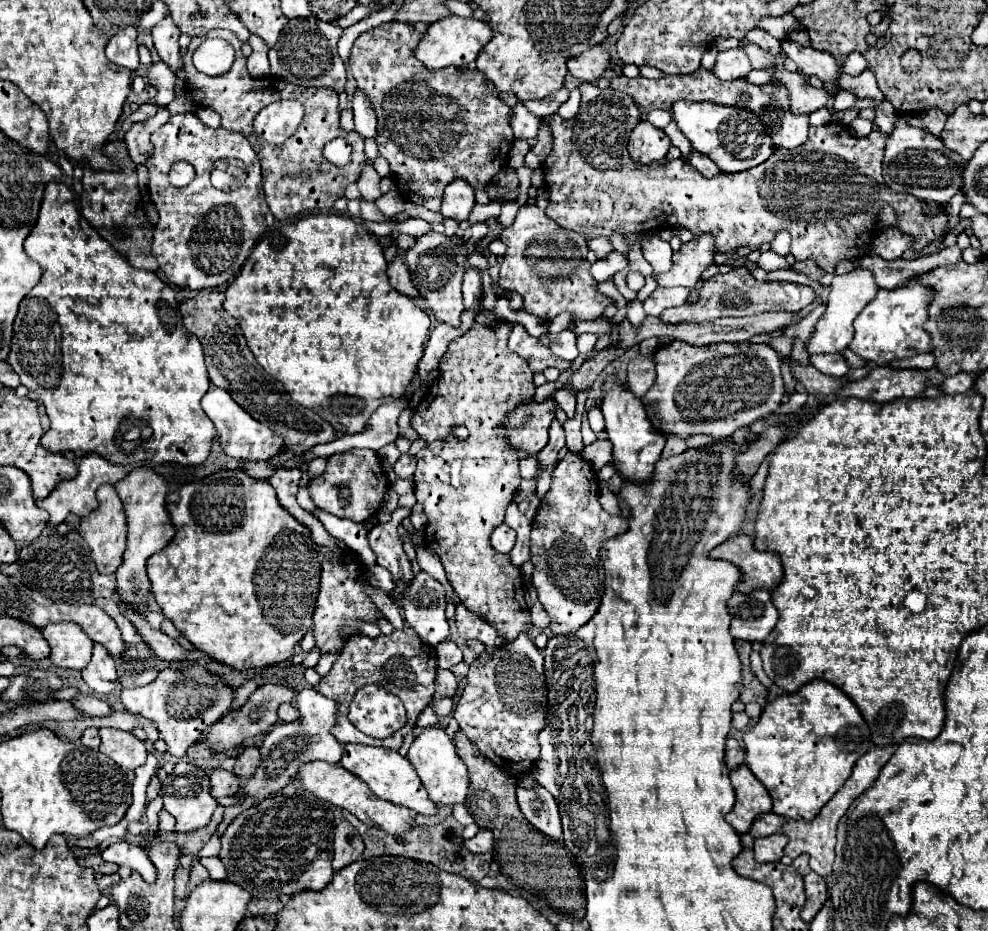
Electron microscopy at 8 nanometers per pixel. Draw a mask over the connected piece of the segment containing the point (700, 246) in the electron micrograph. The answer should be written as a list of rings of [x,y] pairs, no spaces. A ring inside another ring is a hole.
[[[713,236],[693,238],[683,244],[677,254],[673,254],[673,266],[669,272],[655,274],[659,286],[683,286],[687,290],[695,288],[701,272],[713,264]]]

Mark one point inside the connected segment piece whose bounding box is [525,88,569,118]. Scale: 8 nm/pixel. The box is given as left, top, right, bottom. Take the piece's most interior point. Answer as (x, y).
(550, 104)

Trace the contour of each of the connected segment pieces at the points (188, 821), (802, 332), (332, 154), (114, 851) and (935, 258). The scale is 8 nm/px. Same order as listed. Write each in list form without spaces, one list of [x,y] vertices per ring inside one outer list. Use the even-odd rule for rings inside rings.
[[[179,762],[173,770],[173,774],[169,774],[163,780],[163,788],[161,788],[161,798],[163,798],[163,808],[175,818],[175,832],[193,832],[197,828],[207,826],[207,822],[211,820],[211,814],[217,808],[217,800],[213,796],[209,796],[209,778],[207,772],[203,772],[201,768],[189,764],[189,762]]]
[[[818,305],[807,317],[800,320],[797,324],[792,324],[783,330],[782,336],[800,338],[803,343],[810,341],[811,335],[819,318],[825,312],[825,305]]]
[[[337,138],[337,140],[333,140],[333,142],[329,142],[329,144],[325,146],[323,156],[325,156],[329,162],[333,162],[333,164],[343,166],[343,164],[347,164],[347,162],[349,162],[351,146],[349,146],[343,138]]]
[[[117,842],[117,844],[111,844],[101,856],[107,862],[115,862],[119,866],[127,866],[127,868],[139,872],[147,882],[157,880],[155,866],[149,860],[149,854],[141,846],[135,846],[129,842]]]
[[[959,246],[945,248],[937,254],[929,256],[919,256],[915,260],[883,260],[881,256],[867,256],[865,266],[871,268],[877,284],[883,290],[893,290],[905,286],[905,282],[917,274],[923,274],[927,270],[933,270],[935,266],[945,266],[945,264],[957,264],[961,262],[961,250]]]

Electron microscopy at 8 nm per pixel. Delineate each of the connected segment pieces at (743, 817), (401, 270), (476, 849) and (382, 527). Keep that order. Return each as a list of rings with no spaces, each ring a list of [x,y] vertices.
[[[747,766],[731,770],[729,778],[735,788],[735,806],[725,820],[737,830],[737,834],[747,834],[753,820],[771,810],[771,796]]]
[[[397,256],[393,264],[389,264],[387,274],[389,274],[389,280],[391,280],[393,288],[397,288],[401,294],[405,294],[405,296],[409,296],[409,298],[417,298],[417,296],[419,296],[417,288],[411,284],[411,276],[409,276],[407,266],[403,264],[401,256]]]
[[[479,830],[477,836],[473,836],[471,840],[465,840],[463,844],[469,852],[483,854],[483,852],[489,852],[493,848],[493,834],[489,830]]]
[[[397,508],[387,524],[377,524],[367,536],[369,546],[377,556],[377,564],[391,572],[391,578],[393,578],[395,586],[403,584],[403,588],[399,592],[399,598],[403,598],[407,594],[407,588],[411,586],[411,582],[415,578],[415,574],[411,570],[411,562],[409,562],[409,558],[405,556],[405,552],[401,548],[401,536],[397,532],[399,524],[409,514],[411,514],[409,508]]]

